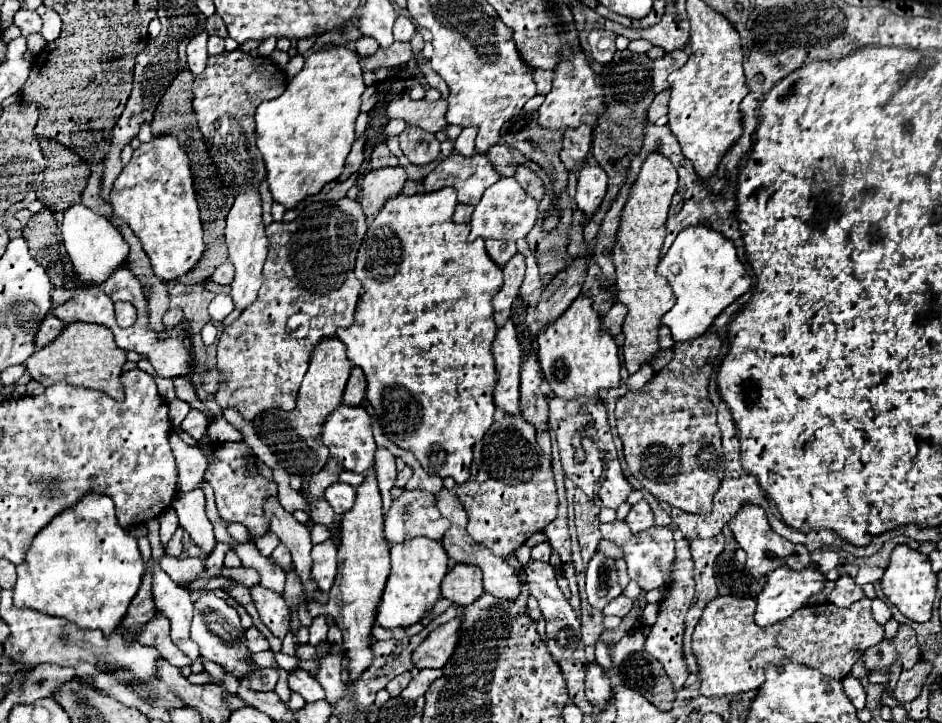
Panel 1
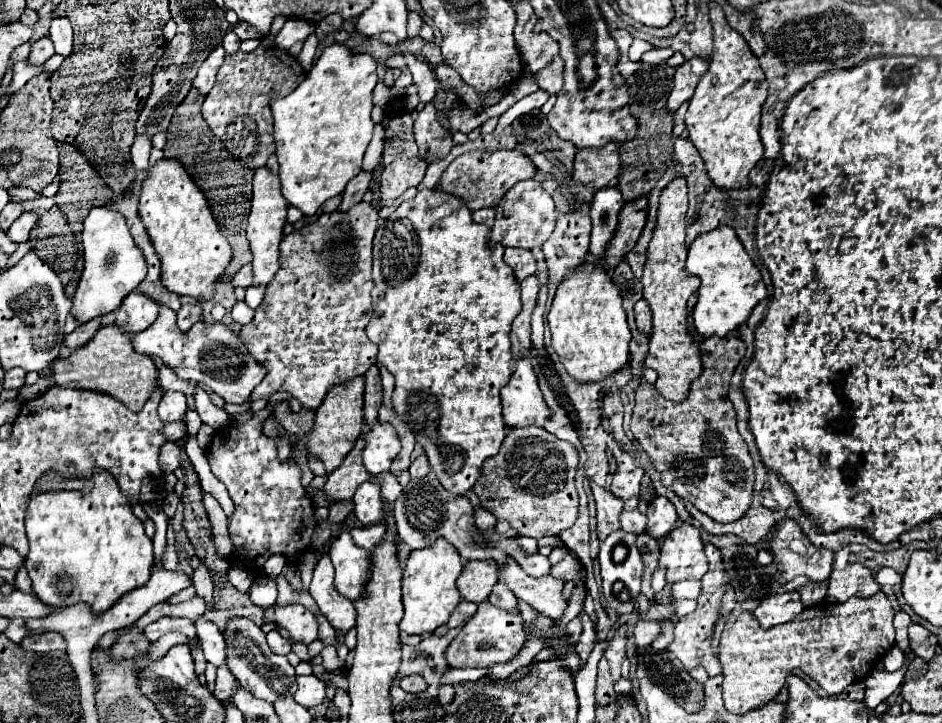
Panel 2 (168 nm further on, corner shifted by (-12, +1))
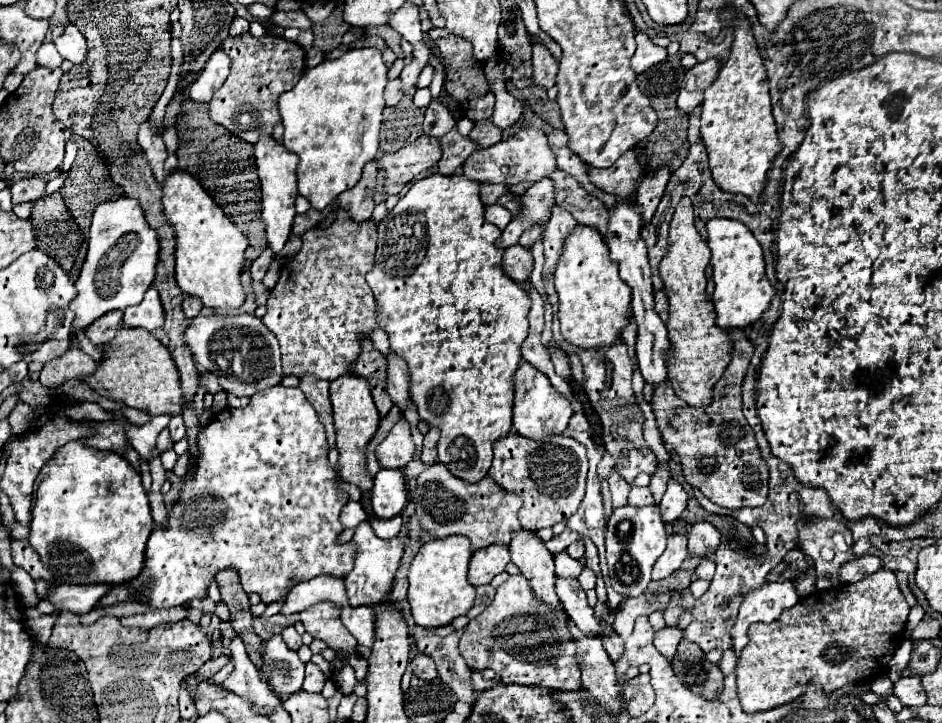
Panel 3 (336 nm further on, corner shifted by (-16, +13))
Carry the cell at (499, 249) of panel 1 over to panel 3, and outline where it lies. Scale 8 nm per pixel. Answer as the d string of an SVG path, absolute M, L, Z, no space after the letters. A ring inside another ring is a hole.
M514 245L508 251L504 251L504 273L516 281L516 283L524 283L530 277L532 271L532 251L522 247L522 245Z

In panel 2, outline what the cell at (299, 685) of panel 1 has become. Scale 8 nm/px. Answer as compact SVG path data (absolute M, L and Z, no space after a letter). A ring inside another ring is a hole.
M316 675L308 677L296 677L298 691L294 693L296 703L304 707L314 707L314 705L324 705L326 703L326 683L318 679Z

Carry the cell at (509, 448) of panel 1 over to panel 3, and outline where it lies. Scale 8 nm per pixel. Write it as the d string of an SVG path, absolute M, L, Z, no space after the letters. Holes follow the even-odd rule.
M518 433L508 435L494 445L494 461L488 477L498 481L500 487L516 491L522 499L520 523L528 531L542 527L554 527L568 521L584 499L588 473L586 449L572 437L544 437L544 441L532 441Z

